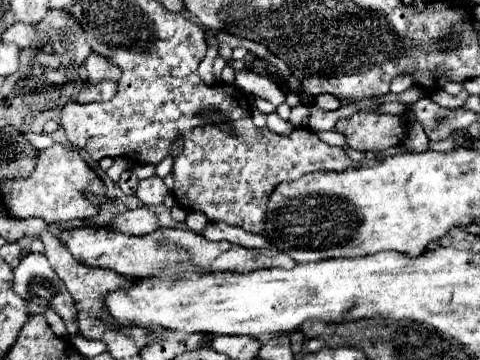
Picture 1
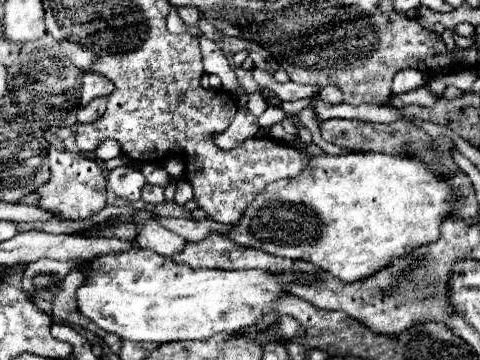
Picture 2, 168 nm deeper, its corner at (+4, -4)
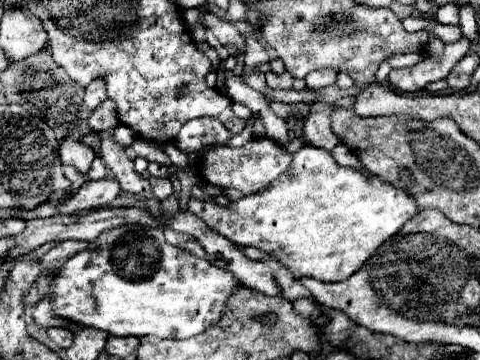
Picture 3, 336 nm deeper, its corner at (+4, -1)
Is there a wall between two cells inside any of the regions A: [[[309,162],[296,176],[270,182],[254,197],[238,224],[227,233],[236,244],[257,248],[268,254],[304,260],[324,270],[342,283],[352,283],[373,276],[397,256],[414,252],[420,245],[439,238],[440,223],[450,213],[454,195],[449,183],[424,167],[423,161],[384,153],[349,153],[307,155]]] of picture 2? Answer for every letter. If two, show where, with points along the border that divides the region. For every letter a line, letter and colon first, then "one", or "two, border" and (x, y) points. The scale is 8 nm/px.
A: one

